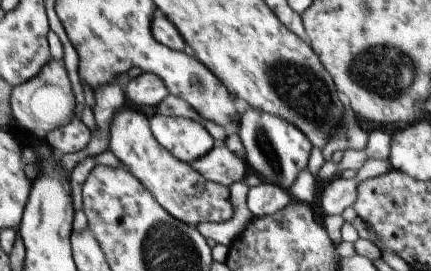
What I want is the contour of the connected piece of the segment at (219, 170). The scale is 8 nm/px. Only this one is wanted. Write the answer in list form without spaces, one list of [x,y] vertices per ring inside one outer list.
[[[216,144],[205,156],[192,160],[189,165],[208,181],[228,188],[239,179],[245,179],[250,172],[246,160],[229,151],[225,144]]]

